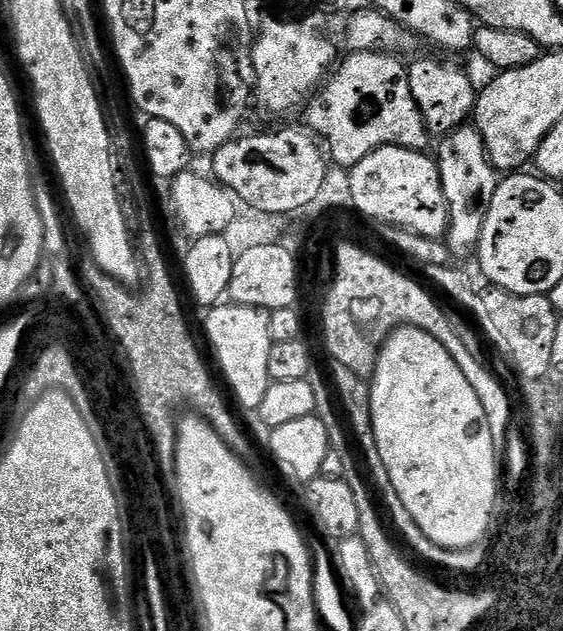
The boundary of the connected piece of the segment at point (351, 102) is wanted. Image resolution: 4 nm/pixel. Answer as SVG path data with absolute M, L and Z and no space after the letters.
M357 50L348 55L343 62L343 67L341 62L338 69L315 91L305 107L308 122L306 125L312 134L325 140L330 161L334 165L336 162L339 166L350 168L365 160L365 156L369 156L374 150L380 150L382 146L400 146L406 150L426 151L427 141L429 141L427 125L413 100L407 66L399 63L394 58L396 55L391 52Z

